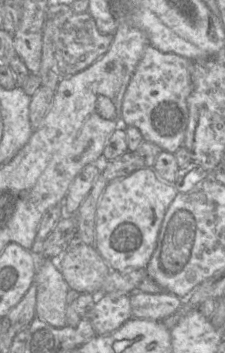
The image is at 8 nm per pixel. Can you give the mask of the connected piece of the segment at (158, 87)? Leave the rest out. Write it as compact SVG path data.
M147 45L123 97L122 124L138 128L144 141L153 142L170 153L175 153L183 145L185 138L189 117L187 99L192 91L191 64L192 61L188 58L175 53L164 53Z

